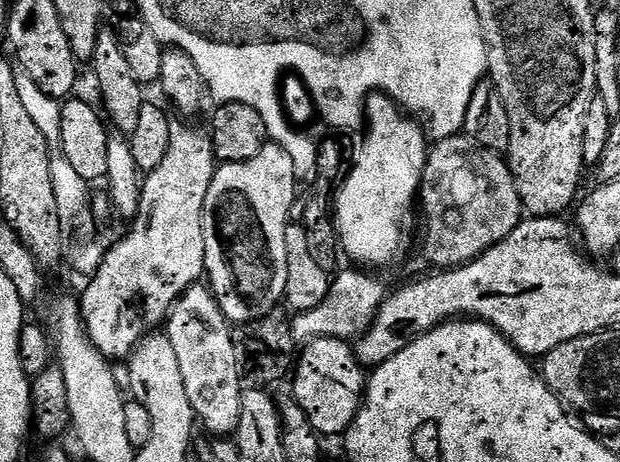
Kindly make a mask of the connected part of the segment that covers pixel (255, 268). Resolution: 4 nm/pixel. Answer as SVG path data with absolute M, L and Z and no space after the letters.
M269 142L246 162L220 164L210 190L206 190L202 218L206 242L204 270L229 325L263 321L263 316L284 299L288 267L286 230L296 200L296 179L294 158L280 145Z

